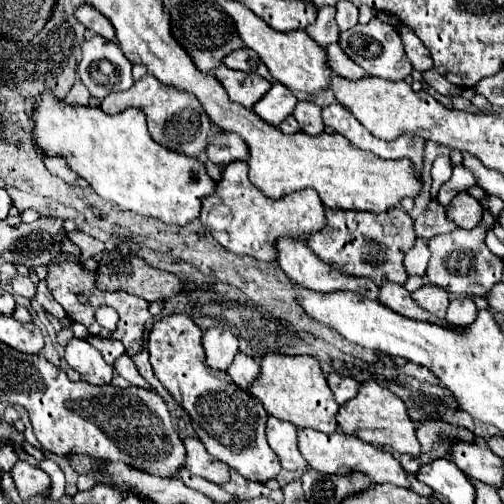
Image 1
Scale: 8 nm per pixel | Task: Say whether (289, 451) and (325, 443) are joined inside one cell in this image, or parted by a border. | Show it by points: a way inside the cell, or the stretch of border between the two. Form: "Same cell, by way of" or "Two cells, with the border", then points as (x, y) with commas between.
Two cells, with the border (299, 430), (298, 445), (301, 454), (303, 455), (303, 458), (307, 461), (309, 468)

